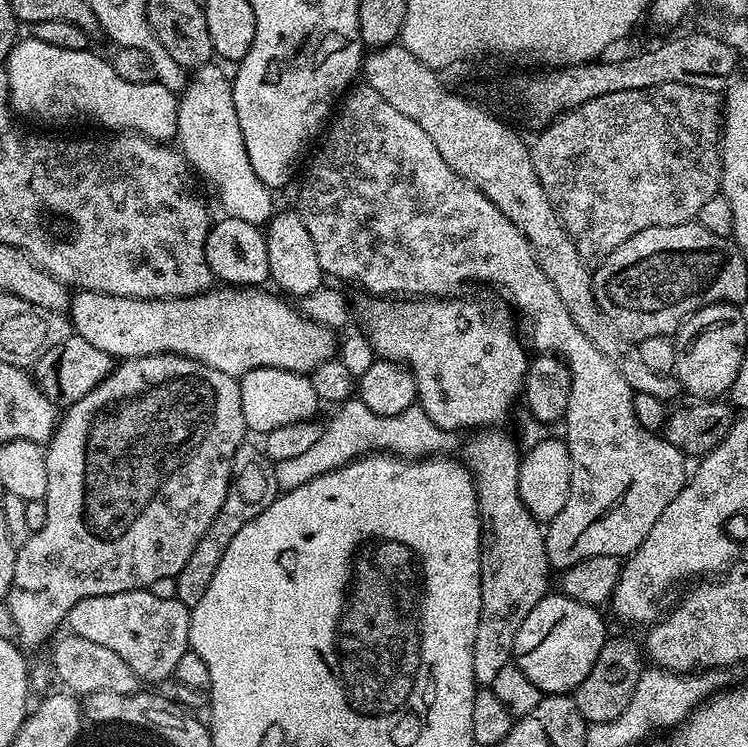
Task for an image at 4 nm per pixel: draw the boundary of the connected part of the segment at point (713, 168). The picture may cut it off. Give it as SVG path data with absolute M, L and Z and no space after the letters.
M666 82L662 86L650 86L642 90L618 90L614 94L602 94L602 98L590 98L590 102L582 102L582 106L572 108L541 127L536 141L531 141L530 151L534 170L538 174L538 182L542 182L542 190L546 190L546 198L554 206L562 226L568 232L568 239L574 242L578 254L589 266L599 266L606 257L614 254L622 242L634 238L642 230L650 230L654 226L678 226L695 221L700 215L702 206L710 202L720 192L720 175L724 167L720 161L720 137L722 135L722 100L715 92L707 92L698 86L686 86L678 82Z

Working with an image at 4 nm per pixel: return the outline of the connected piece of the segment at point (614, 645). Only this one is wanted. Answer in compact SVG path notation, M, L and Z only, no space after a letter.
M609 635L598 654L598 662L590 666L590 674L582 678L574 693L582 718L589 724L614 722L614 718L618 718L618 714L622 714L622 710L626 710L630 703L630 698L634 695L634 686L638 686L638 678L645 667L646 656L637 641L635 644L628 636Z

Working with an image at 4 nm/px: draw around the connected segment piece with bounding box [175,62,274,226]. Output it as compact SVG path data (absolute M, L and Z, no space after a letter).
M216 62L204 64L187 77L184 91L178 96L175 139L180 140L179 147L189 165L216 187L224 216L242 218L242 222L264 226L274 215L274 192L265 186L262 178L258 178L254 166L250 166L242 126L238 126L238 110L234 110L232 81L229 73L224 73L219 66Z

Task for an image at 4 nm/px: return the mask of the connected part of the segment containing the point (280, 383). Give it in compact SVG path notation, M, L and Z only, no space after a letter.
M259 368L239 377L239 381L242 394L242 418L245 429L249 433L263 434L278 426L286 426L290 422L313 419L317 415L316 407L321 407L322 404L314 394L311 379L303 372Z

